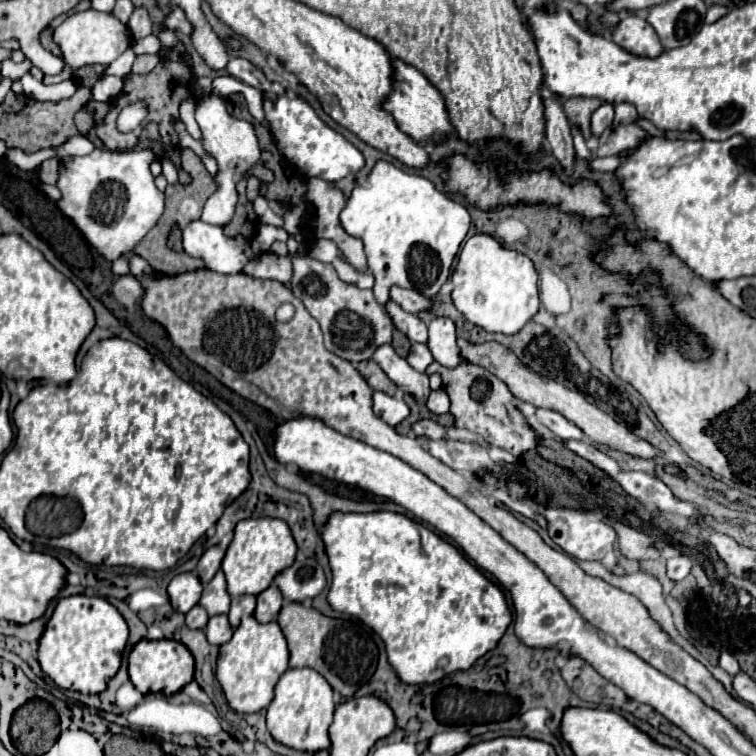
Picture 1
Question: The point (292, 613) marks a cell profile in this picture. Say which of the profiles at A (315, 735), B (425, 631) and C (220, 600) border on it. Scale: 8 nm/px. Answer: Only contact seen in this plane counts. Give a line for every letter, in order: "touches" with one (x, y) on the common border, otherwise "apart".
A: touches (318, 673)
B: touches (363, 623)
C: apart

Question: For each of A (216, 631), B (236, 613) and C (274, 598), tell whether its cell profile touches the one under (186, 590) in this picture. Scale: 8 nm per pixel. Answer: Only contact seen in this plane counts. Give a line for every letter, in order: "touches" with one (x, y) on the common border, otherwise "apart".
A: apart
B: apart
C: apart

